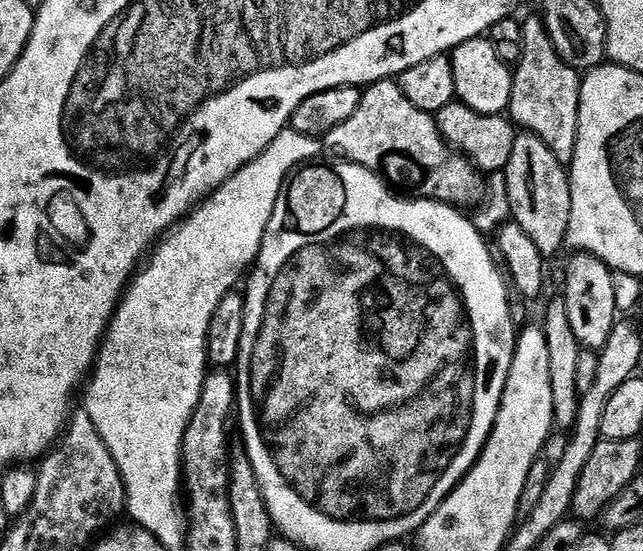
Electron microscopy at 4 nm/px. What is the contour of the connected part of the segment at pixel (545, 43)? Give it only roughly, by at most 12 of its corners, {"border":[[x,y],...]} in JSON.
{"border":[[525,22],[508,112],[560,164],[576,149],[581,73]]}

